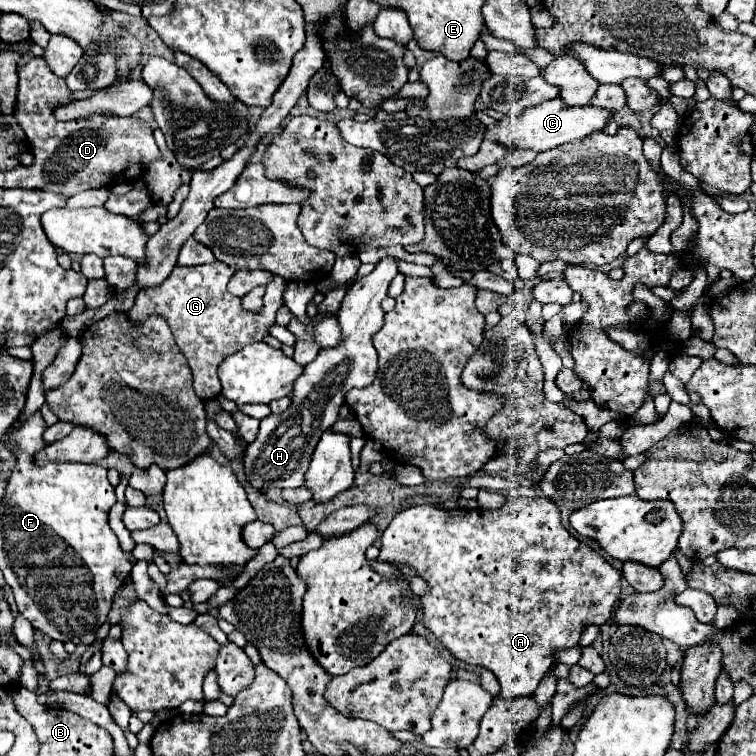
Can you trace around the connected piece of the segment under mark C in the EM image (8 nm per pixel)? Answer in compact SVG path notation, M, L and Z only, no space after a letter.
M554 98L550 102L542 102L540 106L534 106L532 110L524 112L522 116L506 116L502 122L498 122L490 132L486 132L488 138L502 142L508 148L530 148L534 152L544 152L550 148L556 148L566 142L576 142L586 138L592 132L600 132L608 126L608 122L614 118L614 112L606 108L596 106L566 106L564 100Z

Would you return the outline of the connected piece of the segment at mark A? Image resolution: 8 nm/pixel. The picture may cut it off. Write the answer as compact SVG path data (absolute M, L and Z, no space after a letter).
M534 496L534 498L508 498L504 502L504 506L496 508L496 510L484 510L484 508L476 508L476 510L466 510L466 508L456 508L456 510L442 510L438 506L432 504L420 504L420 506L410 506L406 510L402 510L400 514L394 516L394 520L390 522L390 526L384 530L382 538L380 538L380 560L382 562L404 562L412 568L416 568L418 576L422 576L428 586L430 592L426 596L422 596L422 608L424 608L424 626L432 630L432 634L436 634L442 644L460 660L468 662L468 664L476 664L482 668L488 668L494 672L494 676L500 682L500 696L506 700L514 700L514 698L524 698L524 696L532 696L538 682L542 680L544 672L548 668L552 668L552 654L556 650L566 650L566 648L574 648L580 640L582 630L588 624L594 626L602 626L612 618L612 612L616 610L616 604L620 604L622 600L622 572L616 570L612 564L608 564L596 550L592 550L588 544L576 540L564 526L562 526L562 518L560 518L560 510L556 508L556 504L544 496Z

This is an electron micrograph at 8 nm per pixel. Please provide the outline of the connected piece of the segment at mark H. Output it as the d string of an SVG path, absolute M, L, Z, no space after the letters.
M396 256L382 258L368 276L348 288L338 312L344 342L334 350L320 350L316 360L304 366L304 372L300 374L300 378L296 378L290 408L278 416L270 414L260 422L258 438L248 446L248 452L244 456L244 472L254 488L268 490L302 486L310 456L322 432L326 432L336 422L334 406L342 406L344 394L350 388L364 388L372 384L378 366L372 336L382 326L384 312L380 308L380 302L388 296L388 284L398 274L398 262L400 260Z

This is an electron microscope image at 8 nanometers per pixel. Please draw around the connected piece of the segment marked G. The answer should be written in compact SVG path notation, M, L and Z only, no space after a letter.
M220 260L192 268L174 266L172 274L160 286L140 290L134 306L126 312L132 324L142 324L154 314L162 316L168 322L174 334L174 342L180 348L182 356L188 360L188 366L192 370L194 392L202 396L202 400L212 400L214 396L220 394L218 366L224 362L224 358L268 336L270 328L276 324L276 310L284 304L282 296L288 286L288 280L284 280L282 276L274 276L266 284L262 310L260 312L244 310L242 298L232 296L228 292L228 282L234 276L234 272L236 270L232 266Z

